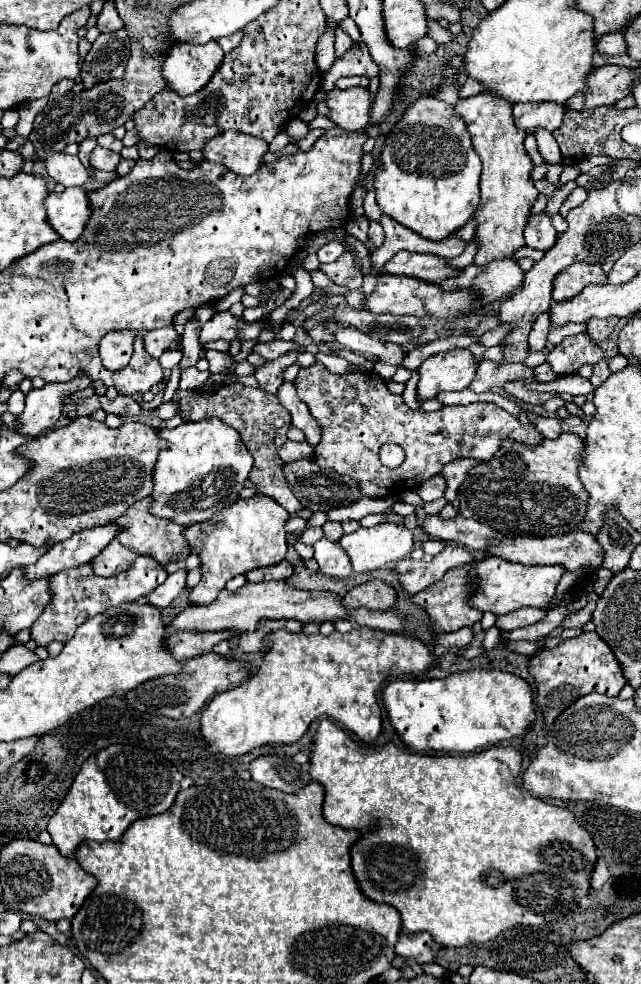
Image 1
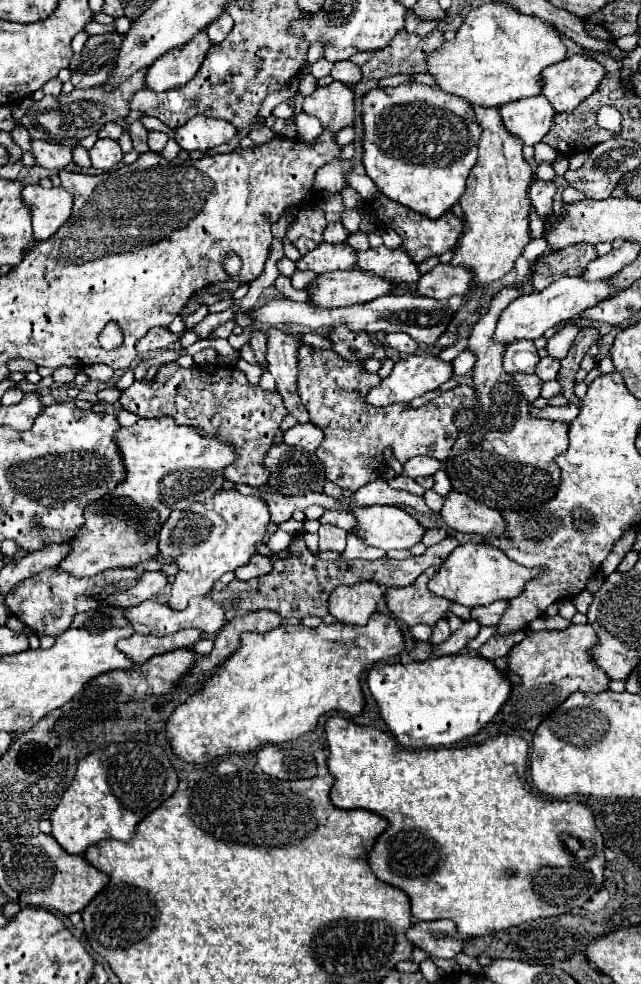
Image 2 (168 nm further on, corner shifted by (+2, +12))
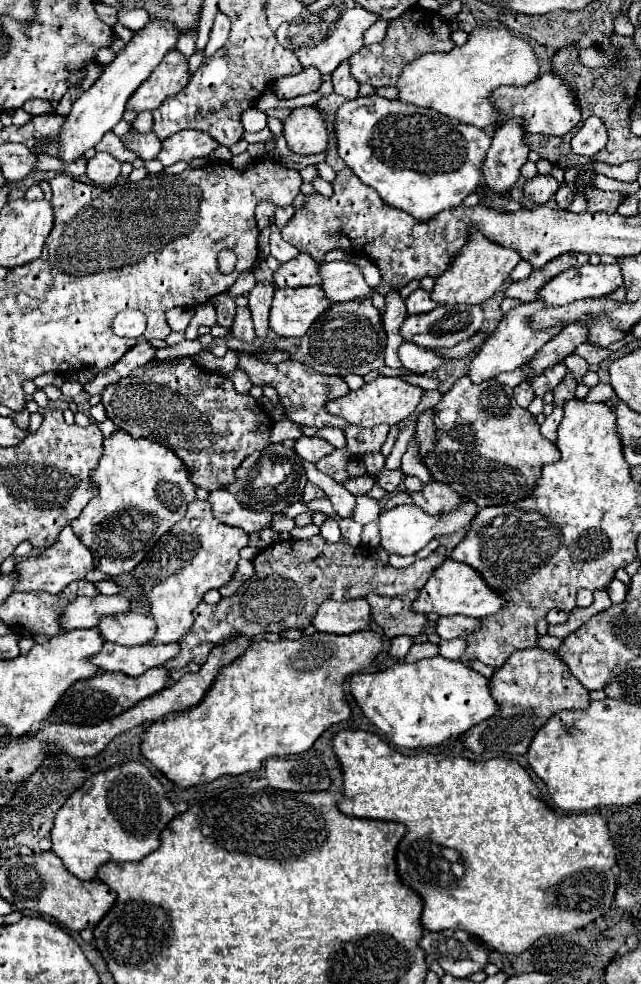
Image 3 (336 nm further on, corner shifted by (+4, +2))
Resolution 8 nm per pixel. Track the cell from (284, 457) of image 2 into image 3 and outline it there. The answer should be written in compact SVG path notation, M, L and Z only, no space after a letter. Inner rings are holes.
M270 444L268 448L250 454L242 466L236 470L236 482L228 488L246 508L282 512L286 506L302 500L304 486L308 482L306 470L292 448L284 444Z

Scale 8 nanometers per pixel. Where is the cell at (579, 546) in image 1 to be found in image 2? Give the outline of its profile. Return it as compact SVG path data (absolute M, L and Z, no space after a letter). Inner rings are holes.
M450 490L444 496L440 514L450 528L460 532L476 532L486 536L490 532L502 534L502 530L506 530L506 522L502 522L502 516L496 510L456 490Z

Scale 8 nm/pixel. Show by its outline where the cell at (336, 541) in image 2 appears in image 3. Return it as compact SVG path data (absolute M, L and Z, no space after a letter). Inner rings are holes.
M328 518L322 526L320 526L320 536L324 536L324 540L328 540L328 544L338 544L340 542L340 528L338 522Z

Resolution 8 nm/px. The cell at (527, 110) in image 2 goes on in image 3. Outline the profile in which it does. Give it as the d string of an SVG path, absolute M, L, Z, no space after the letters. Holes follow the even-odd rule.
M508 120L508 124L496 128L492 146L482 164L484 182L494 192L506 192L514 188L516 180L520 178L520 168L528 160L530 148L526 144L526 132L518 122L520 120Z

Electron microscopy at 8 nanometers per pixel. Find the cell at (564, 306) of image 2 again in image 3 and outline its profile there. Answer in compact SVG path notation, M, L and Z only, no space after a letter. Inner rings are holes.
M534 300L528 304L522 304L510 312L506 312L500 320L500 324L496 326L496 330L492 332L492 336L484 342L484 348L480 348L478 356L472 360L470 368L468 368L468 376L474 384L480 384L482 380L494 378L500 372L508 372L518 368L520 364L528 362L534 352L538 352L548 340L552 340L552 336L556 336L560 332L560 328L546 328L546 332L534 332L534 328L530 326L530 318L538 312L544 310L546 304L542 300Z

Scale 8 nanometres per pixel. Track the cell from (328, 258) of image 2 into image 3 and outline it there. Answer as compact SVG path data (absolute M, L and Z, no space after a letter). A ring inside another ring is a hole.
M300 254L294 260L282 264L278 272L274 272L274 282L280 288L300 288L320 284L320 264L316 264L312 256Z

